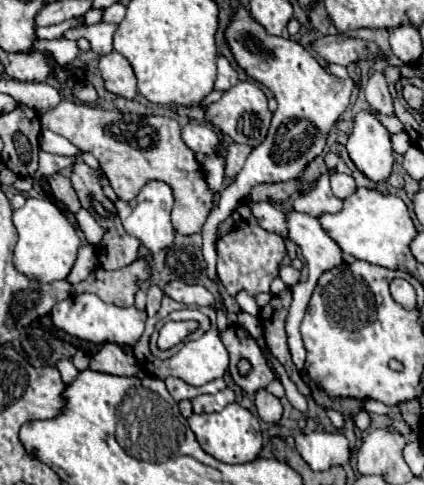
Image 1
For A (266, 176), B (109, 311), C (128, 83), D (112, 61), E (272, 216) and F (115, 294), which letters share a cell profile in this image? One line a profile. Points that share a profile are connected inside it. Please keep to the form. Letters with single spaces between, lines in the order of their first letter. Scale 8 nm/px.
A
B
C D
E
F

